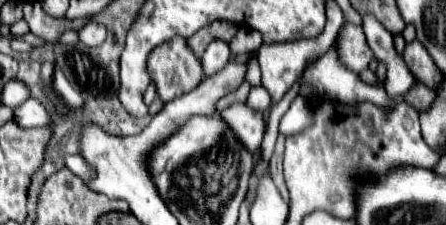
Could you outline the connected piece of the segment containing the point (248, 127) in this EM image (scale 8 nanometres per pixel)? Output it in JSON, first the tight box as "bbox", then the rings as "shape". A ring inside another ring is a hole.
{"bbox":[220,103,266,151],"shape":[[[232,103],[228,109],[220,113],[220,117],[228,123],[228,127],[240,137],[240,141],[250,149],[258,151],[264,139],[266,121],[264,111],[256,111],[246,103]]]}

